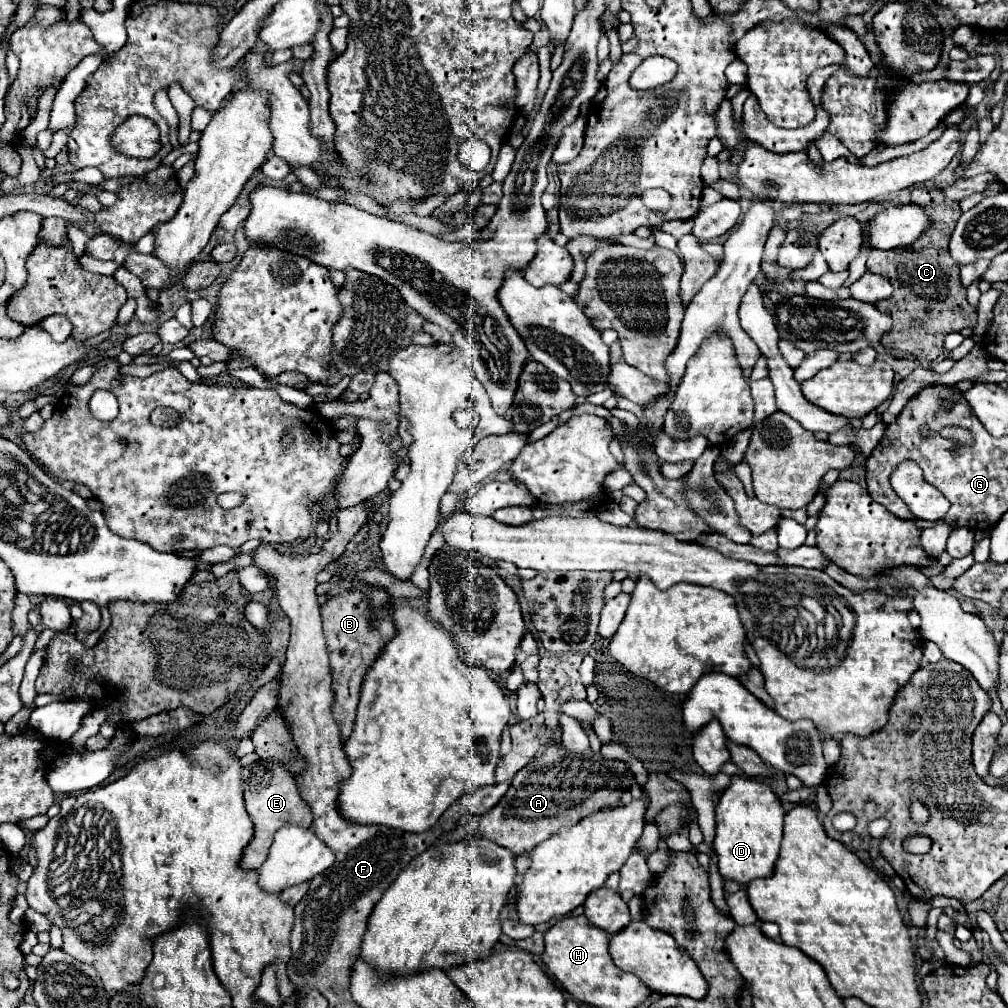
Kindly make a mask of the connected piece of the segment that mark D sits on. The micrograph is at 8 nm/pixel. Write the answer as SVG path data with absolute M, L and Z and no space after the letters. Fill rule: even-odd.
M732 777L716 809L714 851L718 855L720 875L728 881L736 881L740 887L746 887L752 879L772 875L782 841L784 815L784 807L764 781Z

